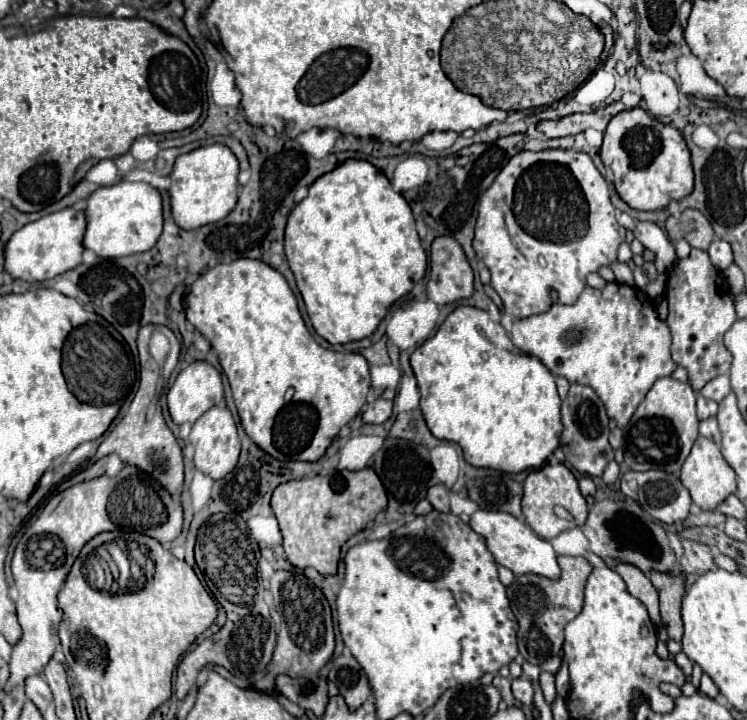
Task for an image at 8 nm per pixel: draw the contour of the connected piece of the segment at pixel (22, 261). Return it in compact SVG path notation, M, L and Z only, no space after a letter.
M63 208L49 216L39 218L17 230L13 238L7 242L5 250L5 270L19 280L25 282L41 282L55 278L67 270L73 270L81 264L81 256L85 236L85 212L75 208Z

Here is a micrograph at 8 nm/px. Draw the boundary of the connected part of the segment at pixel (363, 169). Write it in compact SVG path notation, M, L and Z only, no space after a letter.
M347 160L313 182L309 196L289 214L285 256L313 328L329 344L345 344L371 336L391 304L409 294L415 283L425 276L427 268L427 254L417 236L415 218L407 200L391 188L391 182L381 170L365 160Z

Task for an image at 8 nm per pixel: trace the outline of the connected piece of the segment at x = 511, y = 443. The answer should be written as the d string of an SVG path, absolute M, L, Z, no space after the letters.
M473 306L455 308L439 330L411 354L411 366L421 390L421 412L429 430L439 440L457 442L471 466L517 474L525 468L543 466L547 456L559 446L563 426L555 376L539 358L521 354L513 346L505 328L493 322L485 310Z

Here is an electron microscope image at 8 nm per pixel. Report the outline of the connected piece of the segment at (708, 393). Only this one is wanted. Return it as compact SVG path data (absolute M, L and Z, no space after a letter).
M723 374L723 376L717 376L715 380L711 380L709 384L705 384L705 388L699 394L705 398L711 398L715 402L721 402L729 392L731 392L731 382L729 382L729 376Z

